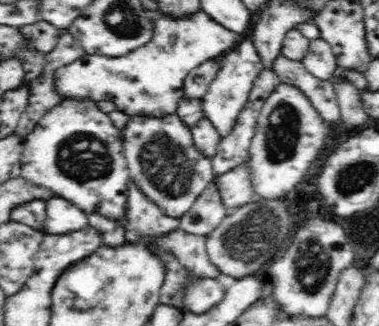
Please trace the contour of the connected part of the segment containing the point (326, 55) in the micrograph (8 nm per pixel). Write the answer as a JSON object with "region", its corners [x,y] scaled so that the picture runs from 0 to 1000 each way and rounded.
{"region":[[[852,117],[818,123],[794,193],[815,224],[847,245],[879,242],[892,206],[873,138]]]}

